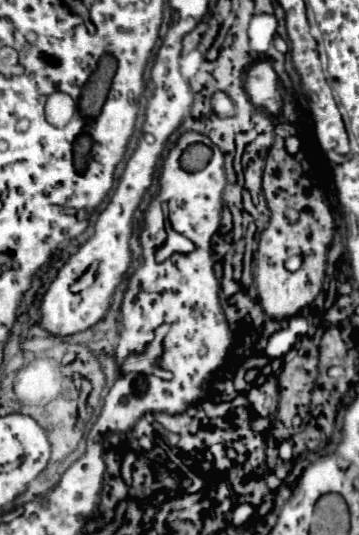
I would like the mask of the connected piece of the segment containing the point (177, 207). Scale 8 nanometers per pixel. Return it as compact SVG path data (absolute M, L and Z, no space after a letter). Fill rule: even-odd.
M184 134L178 144L170 150L168 158L164 160L164 168L160 172L160 194L158 198L166 198L170 206L170 224L176 232L190 238L194 242L194 252L200 248L210 248L210 260L212 260L212 236L220 228L220 214L222 214L222 196L226 188L226 172L222 162L222 152L218 146L214 146L206 136L200 134ZM194 142L202 142L212 148L214 156L208 162L208 166L200 172L186 172L180 168L180 154Z

